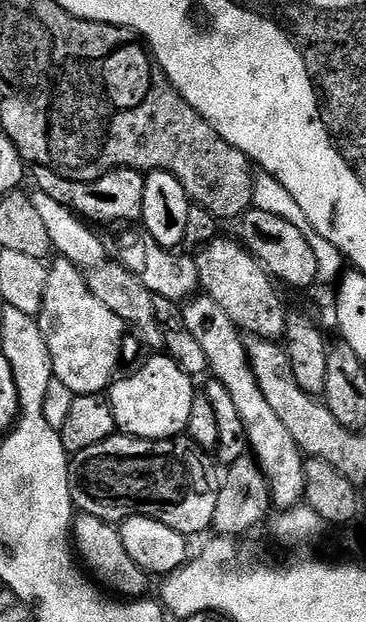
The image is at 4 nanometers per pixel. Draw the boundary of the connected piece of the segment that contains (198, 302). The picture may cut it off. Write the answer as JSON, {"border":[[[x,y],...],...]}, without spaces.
{"border":[[[207,295],[193,296],[183,306],[183,311],[186,331],[190,331],[190,335],[194,335],[198,343],[202,343],[202,351],[206,351],[211,376],[220,381],[226,391],[230,391],[230,399],[234,399],[234,404],[238,406],[242,427],[246,427],[248,448],[268,481],[273,506],[280,511],[295,509],[304,501],[306,457],[294,441],[294,435],[286,431],[282,419],[278,419],[278,415],[270,408],[270,403],[266,403],[266,395],[262,395],[262,387],[258,387],[258,379],[254,379],[241,330],[237,329],[230,315],[226,315],[226,311],[222,311],[222,307],[218,307],[218,303],[214,303],[214,299]]]}

